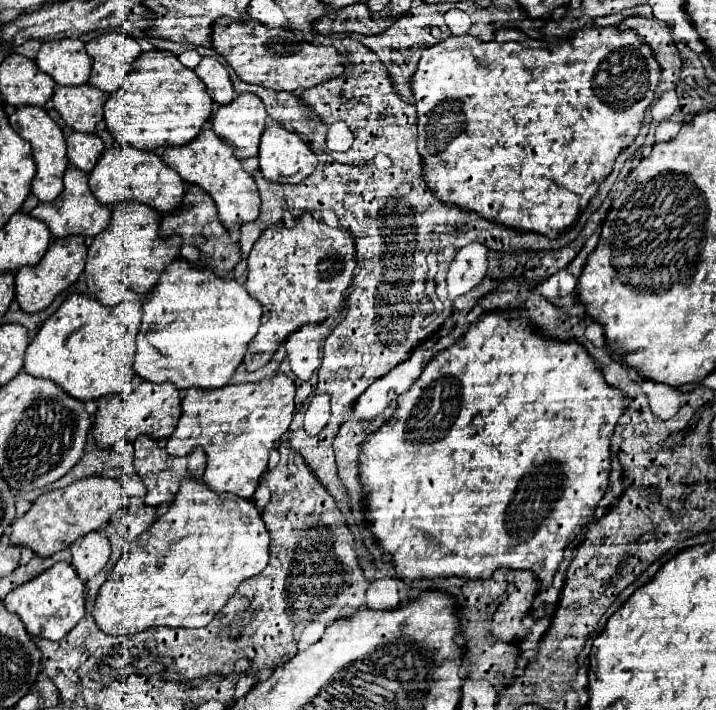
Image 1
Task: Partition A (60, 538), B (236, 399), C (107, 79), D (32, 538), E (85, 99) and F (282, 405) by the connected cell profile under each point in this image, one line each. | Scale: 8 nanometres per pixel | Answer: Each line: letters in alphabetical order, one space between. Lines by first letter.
A D
B F
C
E

